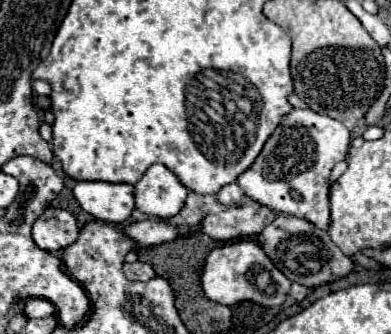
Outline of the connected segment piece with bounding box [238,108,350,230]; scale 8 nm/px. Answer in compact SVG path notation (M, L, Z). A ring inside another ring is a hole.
M292 108L282 116L280 126L266 140L254 164L238 176L238 186L246 196L272 208L274 212L306 218L314 226L328 230L328 176L334 164L344 160L348 154L348 132L350 130L342 122L326 114L316 114L310 108Z

